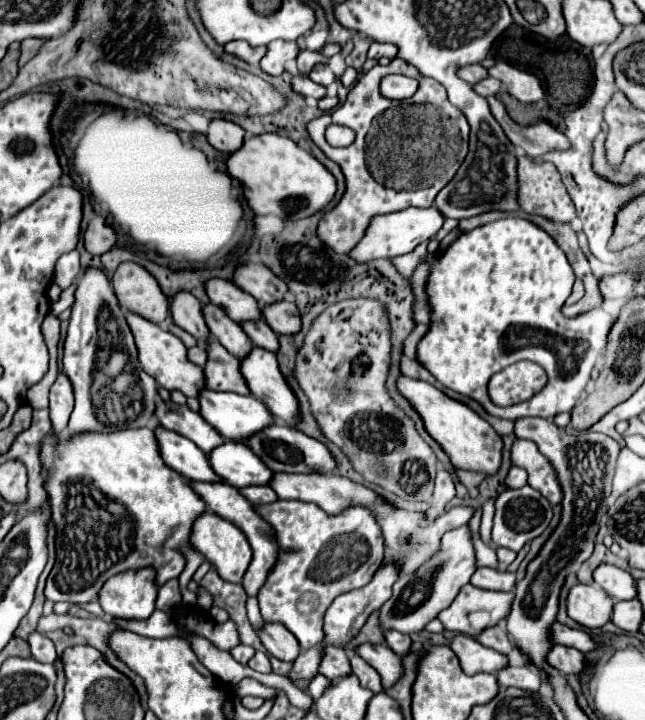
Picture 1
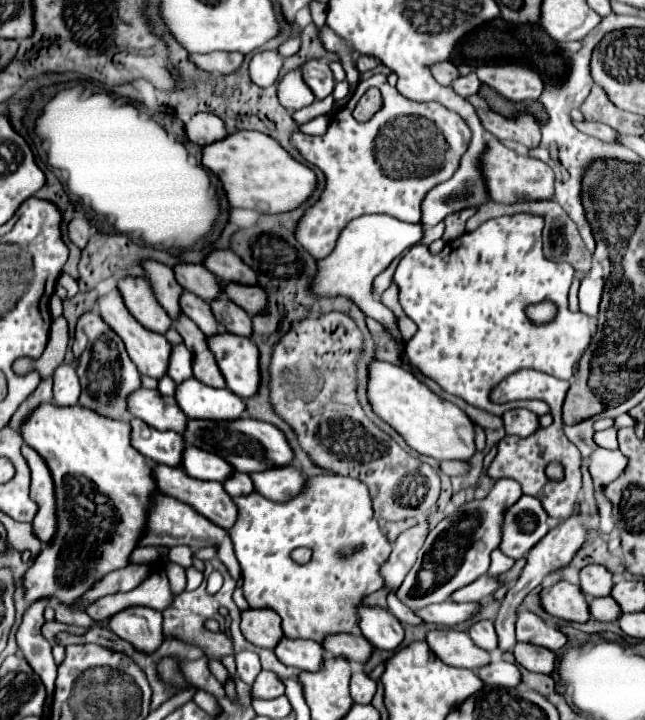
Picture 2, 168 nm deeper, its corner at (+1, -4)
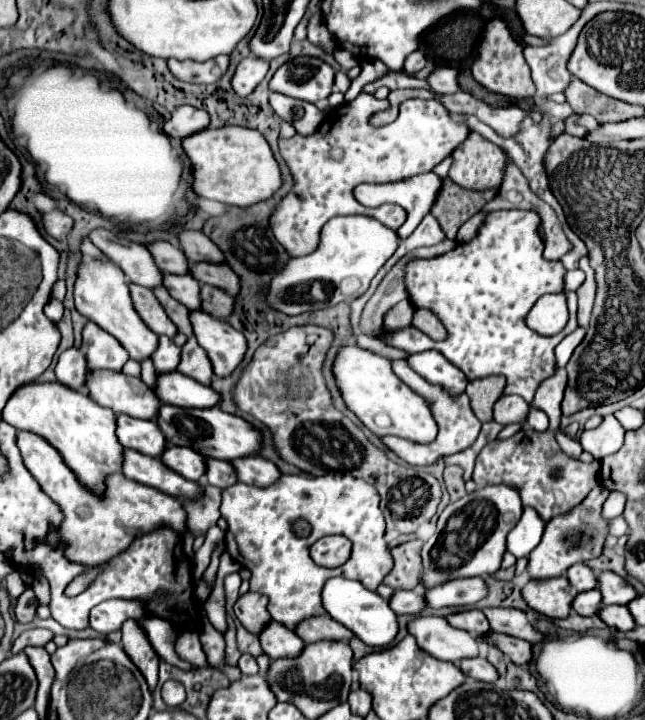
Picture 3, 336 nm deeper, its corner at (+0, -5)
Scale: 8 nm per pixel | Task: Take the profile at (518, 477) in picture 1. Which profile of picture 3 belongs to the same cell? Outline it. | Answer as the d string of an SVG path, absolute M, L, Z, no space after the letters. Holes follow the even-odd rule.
M483 486L451 502L437 520L435 534L423 544L423 586L431 588L443 580L495 574L505 554L505 536L519 522L521 496L507 486Z

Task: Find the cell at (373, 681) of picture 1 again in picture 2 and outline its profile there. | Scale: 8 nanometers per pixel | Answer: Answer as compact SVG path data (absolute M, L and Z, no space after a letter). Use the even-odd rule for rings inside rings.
M354 671L352 681L350 681L350 695L356 703L370 703L374 693L376 693L378 683L368 677L364 671Z

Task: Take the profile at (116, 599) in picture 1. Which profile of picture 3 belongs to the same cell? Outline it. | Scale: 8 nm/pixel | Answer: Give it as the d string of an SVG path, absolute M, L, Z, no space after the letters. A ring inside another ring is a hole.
M129 620L127 624L123 624L121 632L123 632L123 642L121 642L123 650L129 654L129 658L133 660L133 664L145 676L145 680L149 684L149 690L155 690L155 686L157 686L159 656L151 648L151 644L149 644L143 628L139 628L139 624L135 620Z

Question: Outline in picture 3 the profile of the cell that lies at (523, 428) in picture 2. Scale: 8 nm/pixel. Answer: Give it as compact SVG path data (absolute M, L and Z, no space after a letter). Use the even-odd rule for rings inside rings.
M501 396L493 404L493 420L507 426L513 422L525 422L529 412L529 404L519 396Z

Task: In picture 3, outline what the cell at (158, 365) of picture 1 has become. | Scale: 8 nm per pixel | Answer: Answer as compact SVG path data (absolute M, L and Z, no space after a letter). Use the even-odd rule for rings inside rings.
M105 258L83 260L77 268L73 298L75 298L77 312L89 318L91 322L103 326L103 330L107 330L111 336L115 336L133 360L139 362L151 356L157 344L157 336L143 324L141 316L135 312L131 296L129 296L127 278L111 260L105 260Z

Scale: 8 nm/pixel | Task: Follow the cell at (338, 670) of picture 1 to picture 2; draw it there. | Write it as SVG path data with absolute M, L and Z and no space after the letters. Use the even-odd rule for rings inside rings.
M282 639L278 643L278 649L274 649L276 657L290 667L296 667L300 671L320 671L326 651L320 643L314 641L304 641L304 639Z

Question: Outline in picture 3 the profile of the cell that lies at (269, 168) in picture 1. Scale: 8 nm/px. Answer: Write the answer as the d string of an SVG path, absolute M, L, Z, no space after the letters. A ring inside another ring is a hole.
M243 126L203 128L181 140L193 170L193 192L231 206L251 206L271 198L281 186L279 166L261 132Z

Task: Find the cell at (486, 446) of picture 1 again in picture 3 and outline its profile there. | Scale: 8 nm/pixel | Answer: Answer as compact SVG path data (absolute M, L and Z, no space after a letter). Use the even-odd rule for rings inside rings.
M341 346L333 362L333 376L347 410L351 410L373 434L403 436L419 444L435 440L437 424L431 410L421 396L397 380L397 376L391 372L391 360L359 346Z

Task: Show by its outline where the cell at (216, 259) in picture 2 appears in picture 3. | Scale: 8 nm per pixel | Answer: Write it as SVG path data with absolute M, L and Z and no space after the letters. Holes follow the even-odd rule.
M181 230L177 234L179 244L191 262L223 262L223 252L203 236L203 232L197 230Z

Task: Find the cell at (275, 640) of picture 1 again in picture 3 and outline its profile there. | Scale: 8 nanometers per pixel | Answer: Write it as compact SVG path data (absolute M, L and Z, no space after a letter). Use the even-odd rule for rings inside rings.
M259 592L241 594L233 608L235 608L235 616L241 620L241 624L253 634L259 634L271 620L271 616L267 612L267 596L259 594Z

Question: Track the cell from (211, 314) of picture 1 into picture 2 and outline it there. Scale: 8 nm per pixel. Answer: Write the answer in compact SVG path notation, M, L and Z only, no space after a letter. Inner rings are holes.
M184 293L182 299L180 299L180 307L182 307L182 313L186 317L190 317L206 335L214 337L220 333L220 323L216 321L212 309L210 309L210 303L198 299L196 295L190 295L190 293Z

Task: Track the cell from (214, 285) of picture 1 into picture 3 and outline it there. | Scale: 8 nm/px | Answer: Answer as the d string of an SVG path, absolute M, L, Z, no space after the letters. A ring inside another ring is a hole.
M157 240L153 244L147 244L147 250L151 252L157 268L161 272L167 272L167 274L187 274L187 258L183 256L183 252L165 242L165 240Z

